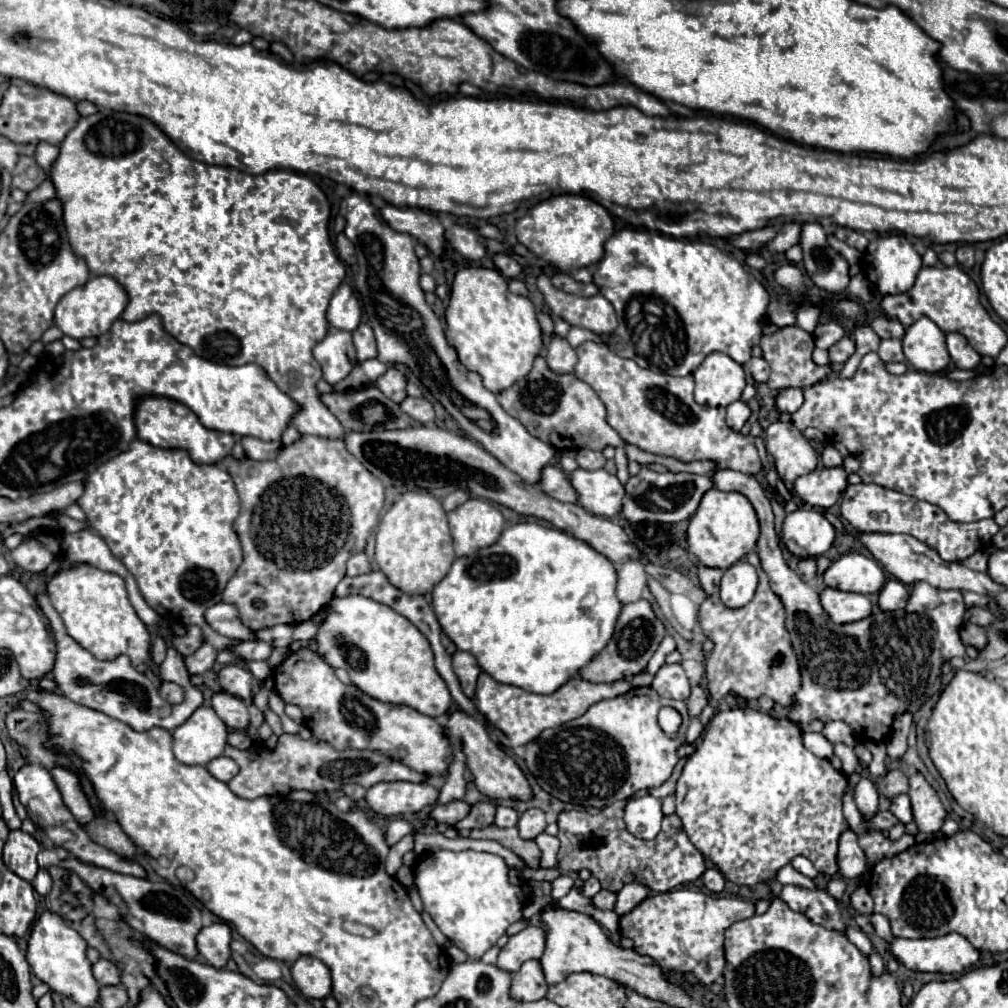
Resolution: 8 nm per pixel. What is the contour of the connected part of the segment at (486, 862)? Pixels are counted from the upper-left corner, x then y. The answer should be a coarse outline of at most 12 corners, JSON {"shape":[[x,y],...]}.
{"shape":[[503,858],[415,866],[425,912],[473,960],[523,916]]}

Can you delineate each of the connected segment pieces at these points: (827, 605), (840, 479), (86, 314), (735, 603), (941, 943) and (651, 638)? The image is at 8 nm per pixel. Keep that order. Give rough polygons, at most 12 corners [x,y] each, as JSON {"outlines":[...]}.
{"outlines":[[[829,586],[821,604],[837,624],[857,622],[871,614],[867,596]],[[843,466],[817,468],[795,480],[795,494],[831,508],[847,488]],[[93,276],[55,308],[63,334],[99,338],[123,314],[125,288]],[[737,562],[721,578],[721,600],[745,606],[759,584],[749,562]],[[961,934],[891,942],[915,972],[961,974],[981,954]],[[647,600],[625,604],[587,682],[629,680],[665,636]]]}

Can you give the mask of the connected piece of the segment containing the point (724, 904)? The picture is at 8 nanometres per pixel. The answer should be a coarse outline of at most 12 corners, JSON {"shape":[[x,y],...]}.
{"shape":[[687,888],[647,896],[619,932],[663,972],[703,984],[725,968],[723,932],[755,914]]}

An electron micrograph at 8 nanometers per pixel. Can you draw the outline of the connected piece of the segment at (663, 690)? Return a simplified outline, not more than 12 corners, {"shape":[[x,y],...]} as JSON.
{"shape":[[665,664],[651,684],[663,698],[687,700],[681,664]]}

